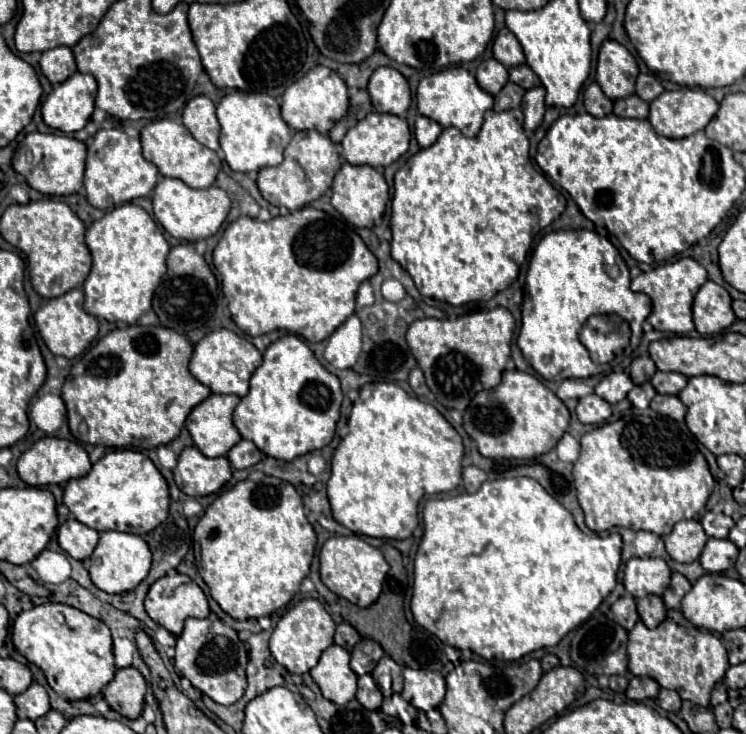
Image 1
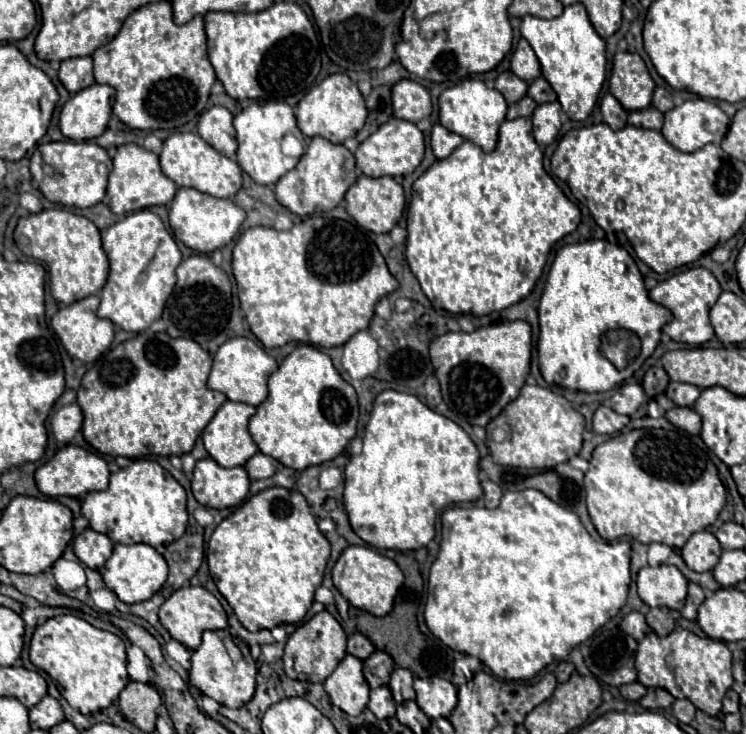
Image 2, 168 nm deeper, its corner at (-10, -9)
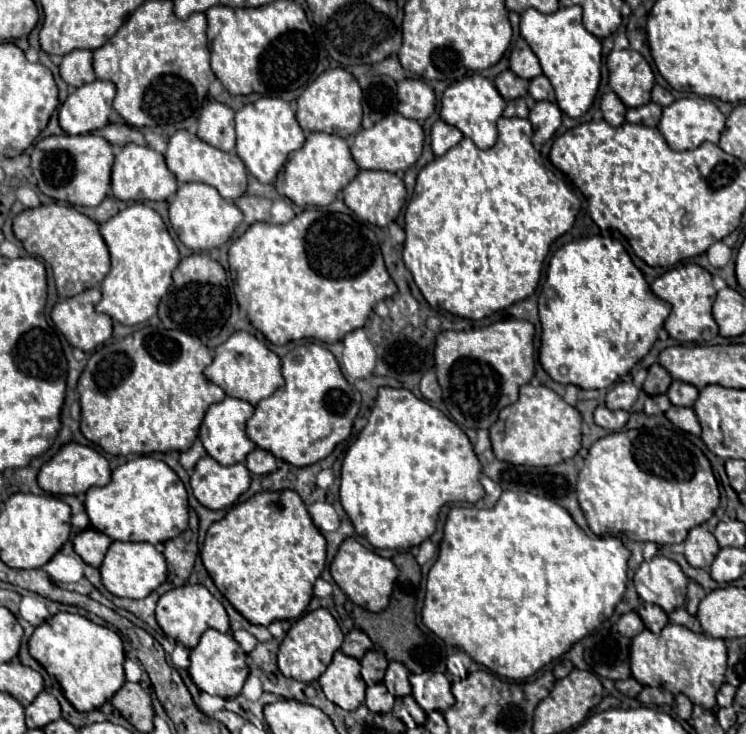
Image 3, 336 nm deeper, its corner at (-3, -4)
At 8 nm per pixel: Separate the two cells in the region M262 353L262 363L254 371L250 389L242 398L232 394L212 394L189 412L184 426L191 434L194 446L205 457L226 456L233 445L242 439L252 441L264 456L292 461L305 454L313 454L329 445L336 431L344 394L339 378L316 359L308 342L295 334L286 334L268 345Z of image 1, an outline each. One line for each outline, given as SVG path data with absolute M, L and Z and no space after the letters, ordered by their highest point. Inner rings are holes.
M287 333L268 346L262 353L262 363L251 377L248 393L240 398L235 407L233 424L242 439L252 441L264 456L292 461L305 454L317 453L335 436L341 402L344 400L339 378L325 369L308 347L308 342L295 334Z
M212 394L189 412L184 426L191 434L194 446L205 457L226 456L241 435L232 416L240 397L232 394Z

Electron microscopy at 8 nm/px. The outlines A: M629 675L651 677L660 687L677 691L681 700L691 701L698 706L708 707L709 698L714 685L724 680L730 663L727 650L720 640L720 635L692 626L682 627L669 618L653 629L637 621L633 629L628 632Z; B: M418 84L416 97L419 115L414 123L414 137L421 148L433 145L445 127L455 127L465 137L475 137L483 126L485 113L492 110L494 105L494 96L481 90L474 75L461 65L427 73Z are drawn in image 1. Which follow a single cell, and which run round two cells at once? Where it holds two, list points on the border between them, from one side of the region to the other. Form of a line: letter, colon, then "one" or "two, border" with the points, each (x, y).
A: one
B: two, border (419, 114), (436, 120), (443, 127)

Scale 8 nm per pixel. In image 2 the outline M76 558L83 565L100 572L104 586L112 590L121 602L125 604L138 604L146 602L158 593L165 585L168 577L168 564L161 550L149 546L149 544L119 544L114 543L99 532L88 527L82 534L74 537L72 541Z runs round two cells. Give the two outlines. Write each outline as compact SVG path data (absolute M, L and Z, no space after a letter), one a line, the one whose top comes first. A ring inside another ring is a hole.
M88 527L72 541L76 558L93 570L100 570L113 553L114 542Z
M114 543L113 553L107 559L107 563L100 572L104 586L112 590L121 602L125 604L138 604L146 602L158 593L165 585L168 577L168 564L161 550L149 546L149 544L119 544Z

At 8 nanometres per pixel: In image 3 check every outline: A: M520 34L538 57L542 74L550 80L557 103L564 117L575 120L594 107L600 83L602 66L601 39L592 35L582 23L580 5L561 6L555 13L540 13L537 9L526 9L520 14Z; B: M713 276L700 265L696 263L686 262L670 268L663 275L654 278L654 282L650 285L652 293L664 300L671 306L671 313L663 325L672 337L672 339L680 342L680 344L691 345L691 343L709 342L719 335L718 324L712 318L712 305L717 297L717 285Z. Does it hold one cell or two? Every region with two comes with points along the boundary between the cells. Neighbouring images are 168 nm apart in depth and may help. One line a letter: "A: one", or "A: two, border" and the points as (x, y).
A: one
B: one

